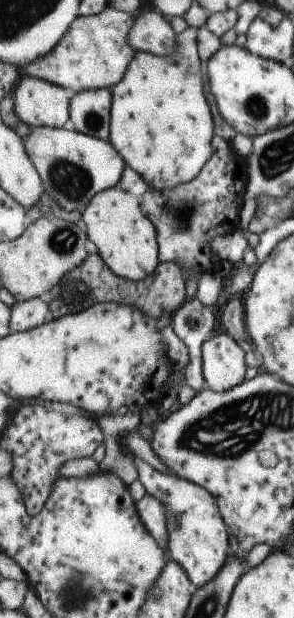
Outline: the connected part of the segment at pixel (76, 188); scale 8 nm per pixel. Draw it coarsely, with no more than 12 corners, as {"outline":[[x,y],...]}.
{"outline":[[71,126],[25,143],[46,193],[83,213],[124,179],[110,140]]}

